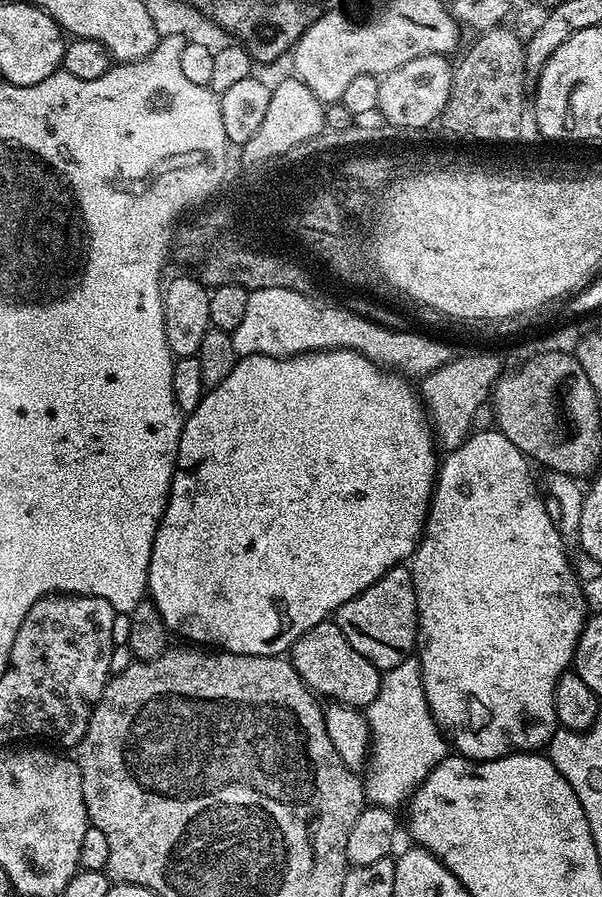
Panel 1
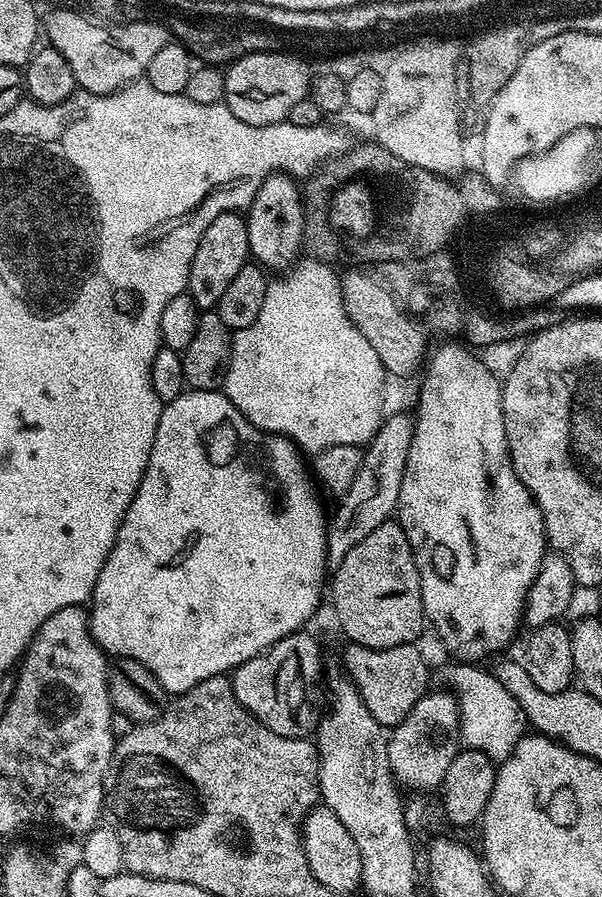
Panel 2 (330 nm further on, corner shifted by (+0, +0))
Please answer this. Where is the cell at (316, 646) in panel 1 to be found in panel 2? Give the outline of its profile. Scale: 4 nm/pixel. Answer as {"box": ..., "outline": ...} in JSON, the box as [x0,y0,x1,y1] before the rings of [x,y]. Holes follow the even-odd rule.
{"box":[344,643,429,730],"outline":[[[349,643],[344,652],[344,668],[352,685],[358,690],[366,710],[386,730],[391,730],[414,710],[414,702],[429,691],[428,664],[416,644],[403,644],[393,648],[367,648],[361,644]]]}

